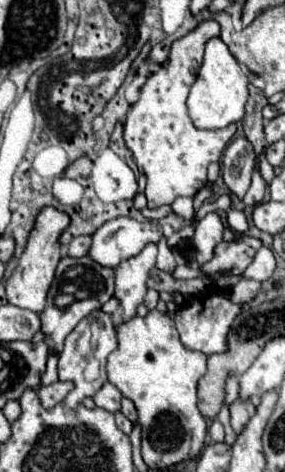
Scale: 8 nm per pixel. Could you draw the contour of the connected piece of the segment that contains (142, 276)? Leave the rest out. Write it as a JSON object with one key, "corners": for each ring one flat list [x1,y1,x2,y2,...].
{"corners":[[147,244,137,256,121,262,115,270,115,298,123,308,123,320,131,320,137,314,139,302,147,292,149,270,155,266,157,246]]}

